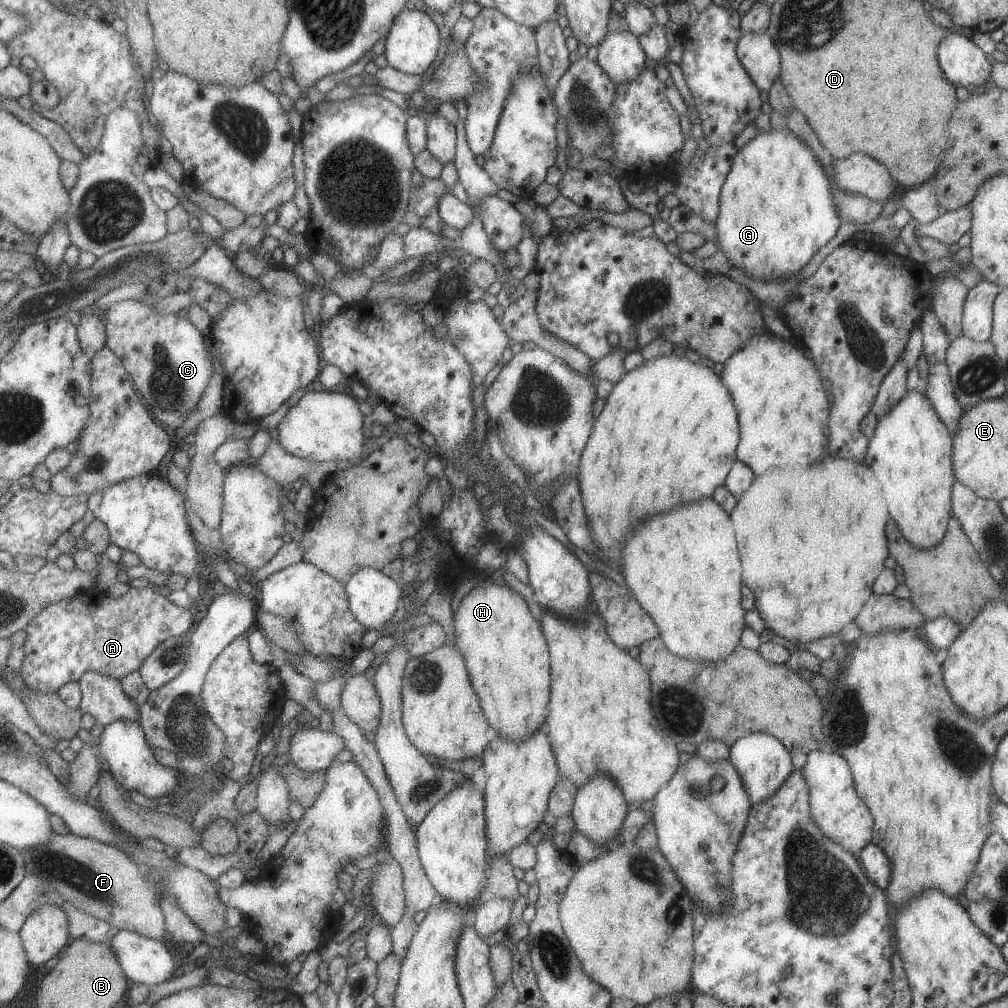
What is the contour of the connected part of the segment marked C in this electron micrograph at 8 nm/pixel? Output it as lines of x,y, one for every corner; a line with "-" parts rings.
119,300
100,313
106,334
105,347
121,362
152,418
175,431
188,419
205,390
213,368
197,328
176,314
159,314
139,300

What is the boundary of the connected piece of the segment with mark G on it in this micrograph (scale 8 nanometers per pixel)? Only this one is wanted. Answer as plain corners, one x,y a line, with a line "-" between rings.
759,130
742,148
736,148
731,169
726,175
719,196
719,212
715,220
718,250
733,267
753,280
779,282
779,278
798,278
798,272
814,253
823,247
843,223
837,216
831,182
823,172
809,146
787,130

